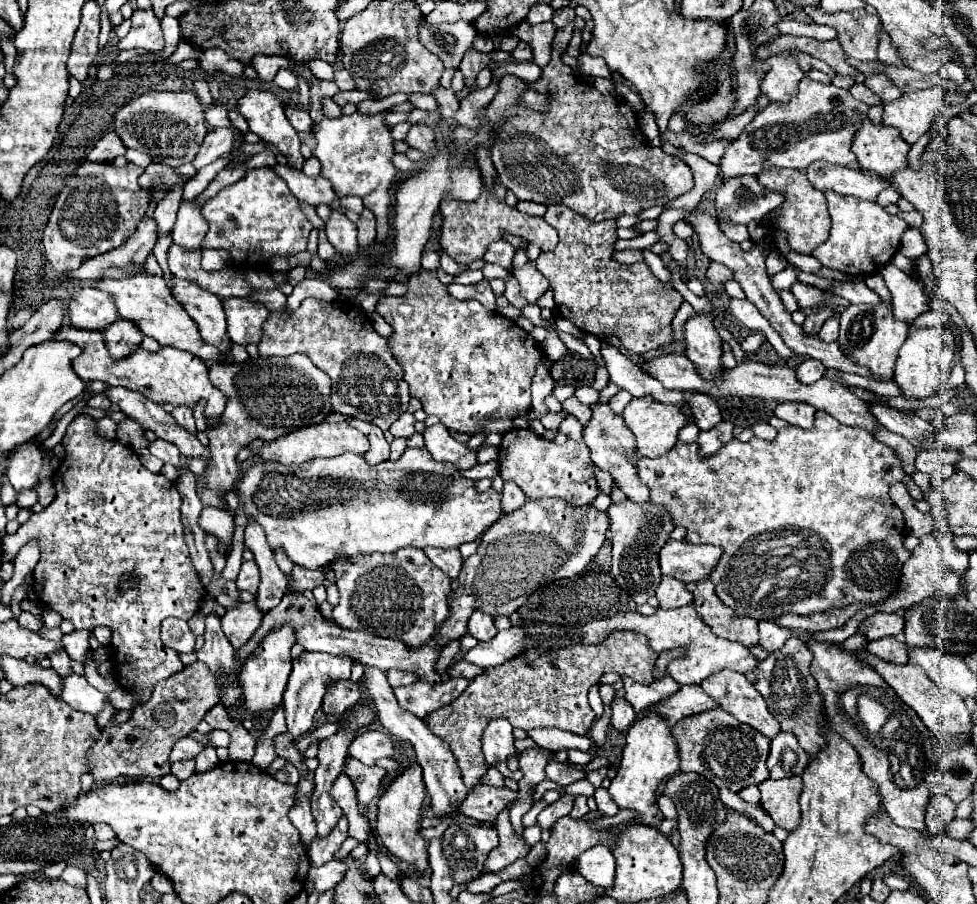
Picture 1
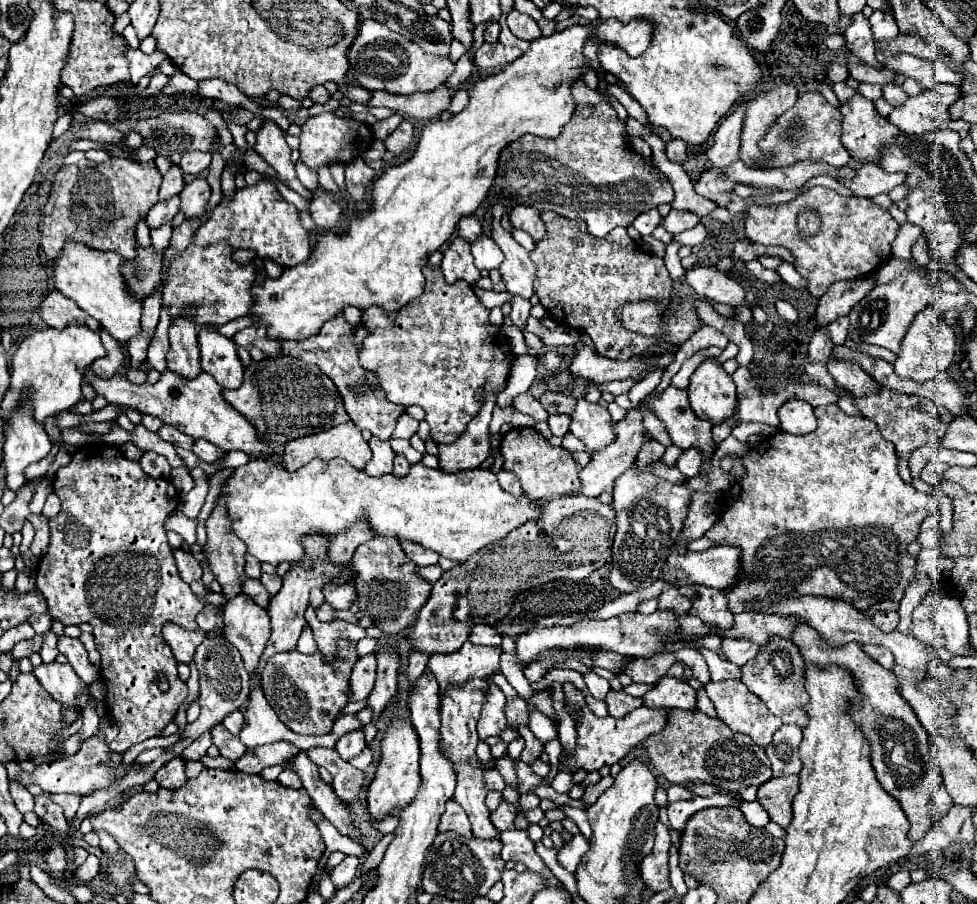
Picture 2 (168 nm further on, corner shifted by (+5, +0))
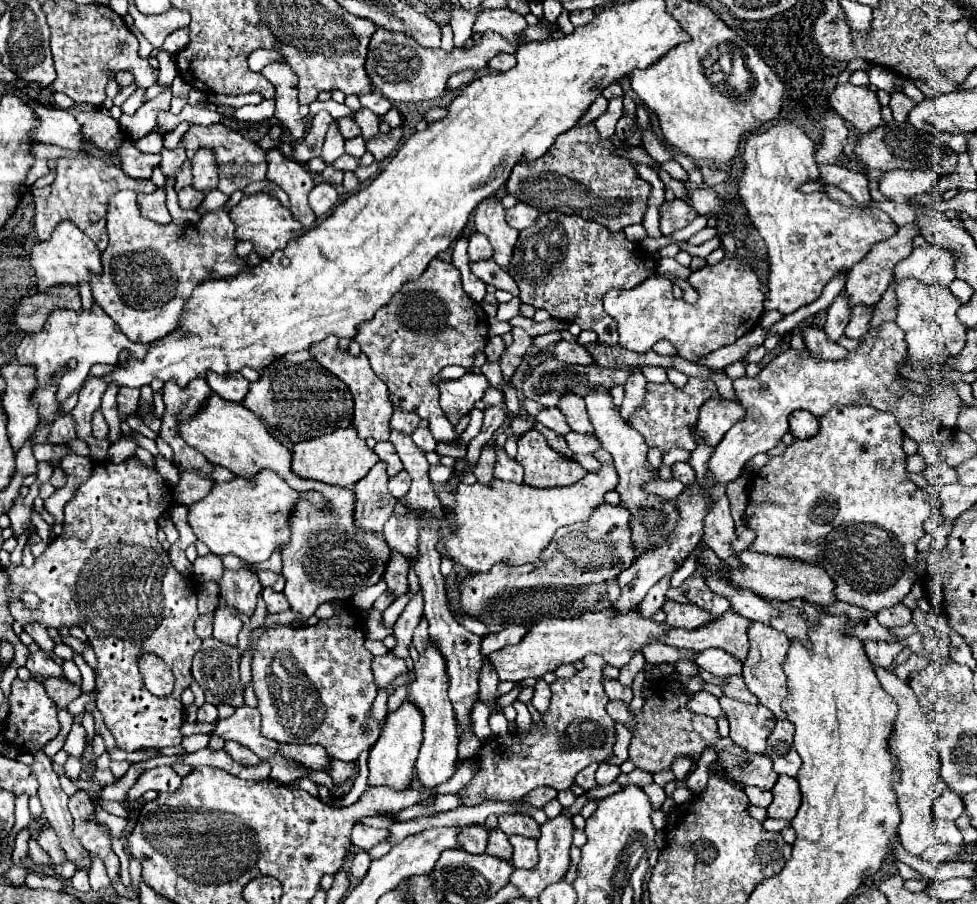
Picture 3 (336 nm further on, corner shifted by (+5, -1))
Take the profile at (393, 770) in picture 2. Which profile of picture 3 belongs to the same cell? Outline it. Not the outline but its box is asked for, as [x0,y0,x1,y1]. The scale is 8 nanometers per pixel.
[368,700,424,790]

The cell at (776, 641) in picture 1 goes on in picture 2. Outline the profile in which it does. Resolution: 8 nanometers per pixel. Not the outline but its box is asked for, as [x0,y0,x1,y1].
[722,639,760,665]

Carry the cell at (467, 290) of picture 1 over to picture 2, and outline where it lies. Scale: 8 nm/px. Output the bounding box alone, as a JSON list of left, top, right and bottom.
[472,285,510,309]

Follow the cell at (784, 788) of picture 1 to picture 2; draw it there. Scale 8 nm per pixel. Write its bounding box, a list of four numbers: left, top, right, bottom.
[756,775,798,827]

